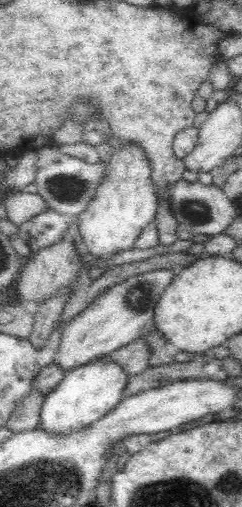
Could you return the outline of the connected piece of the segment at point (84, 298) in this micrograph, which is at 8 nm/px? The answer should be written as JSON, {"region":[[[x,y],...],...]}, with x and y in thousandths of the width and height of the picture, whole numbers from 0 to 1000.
{"region":[[[752,497],[752,501],[678,501],[678,505],[636,505],[587,517],[545,517],[545,521],[512,521],[496,529],[471,529],[455,536],[430,536],[421,548],[405,552],[372,552],[364,533],[331,536],[322,556],[306,560],[306,580],[289,584],[281,600],[264,604],[256,623],[240,627],[240,639],[281,639],[306,623],[322,623],[405,580],[430,580],[446,568],[504,560],[529,548],[554,548],[587,536],[628,536],[628,533],[719,533],[719,544],[736,544],[769,525],[785,525],[810,513],[860,509],[876,501],[785,501],[785,497]]]}

